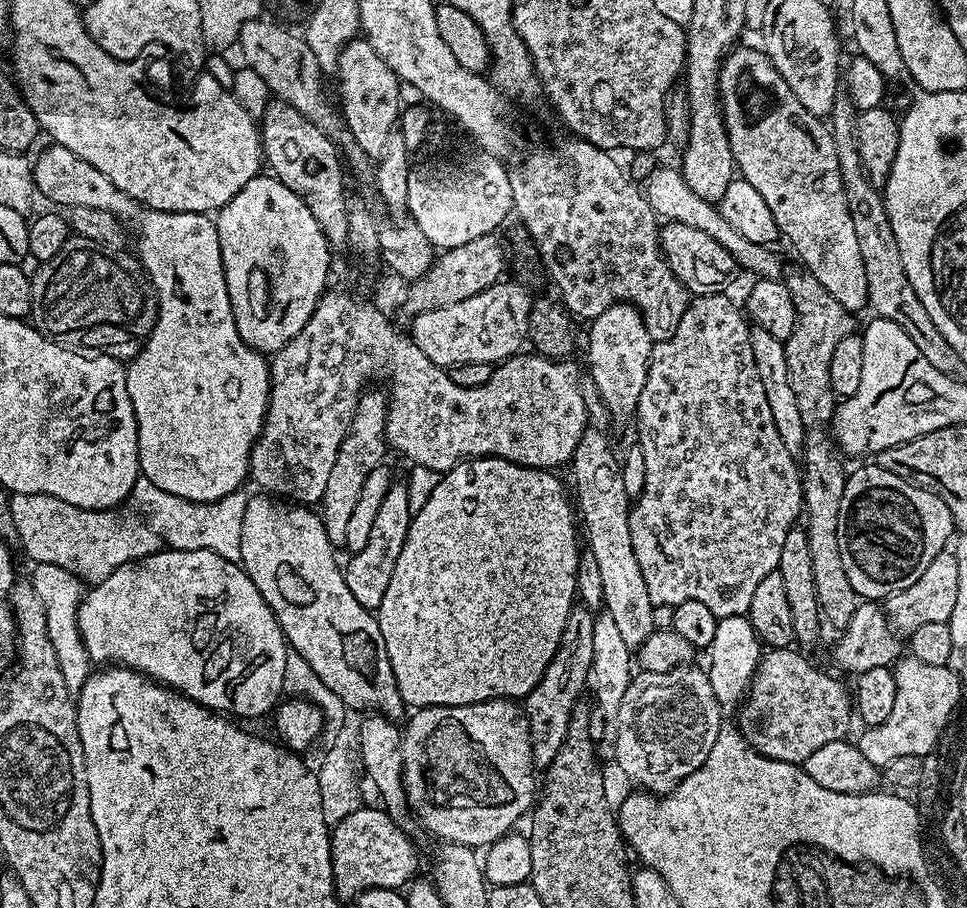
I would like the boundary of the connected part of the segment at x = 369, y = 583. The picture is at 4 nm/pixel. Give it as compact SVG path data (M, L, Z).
M400 478L393 479L386 498L382 498L382 507L374 518L374 526L370 530L370 539L362 550L351 553L343 565L344 581L350 586L350 594L362 602L369 610L379 610L382 598L386 595L386 586L390 586L390 577L394 575L394 566L398 566L398 554L402 554L402 546L406 542L406 534L410 530L410 522L414 515L414 503L406 485Z

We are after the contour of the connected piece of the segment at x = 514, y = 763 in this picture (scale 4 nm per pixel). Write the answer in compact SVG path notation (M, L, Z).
M487 700L466 706L434 706L431 704L428 708L415 709L411 715L407 717L407 720L409 719L408 725L405 723L402 728L404 737L402 742L402 770L404 771L404 789L408 795L408 803L419 827L425 828L428 832L433 832L436 836L441 836L439 838L441 841L450 844L464 844L467 848L477 850L509 835L515 829L512 827L519 822L520 815L524 811L527 813L533 807L534 797L538 792L538 780L532 777L534 769L532 767L532 751L530 750L530 726L528 720L524 717L523 707L514 700Z

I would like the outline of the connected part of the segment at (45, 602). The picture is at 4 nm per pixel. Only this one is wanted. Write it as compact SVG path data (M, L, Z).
M36 564L33 569L30 579L34 590L38 590L38 598L42 598L42 606L46 608L46 628L50 634L50 642L54 645L54 654L58 654L58 666L62 666L62 678L66 678L69 692L79 694L90 675L88 651L80 640L80 631L78 630L78 606L84 598L86 585L83 580L79 580L77 576L70 574L70 570L64 570L62 566Z

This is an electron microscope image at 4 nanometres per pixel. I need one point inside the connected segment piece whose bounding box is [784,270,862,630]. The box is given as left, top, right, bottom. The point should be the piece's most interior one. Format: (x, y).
(820, 323)

